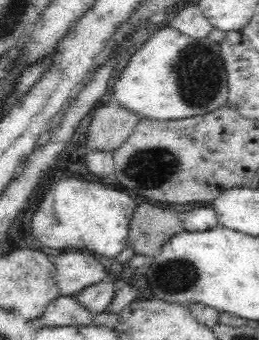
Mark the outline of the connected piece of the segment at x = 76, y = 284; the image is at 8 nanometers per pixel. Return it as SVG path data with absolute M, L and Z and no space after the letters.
M62 253L53 262L61 296L75 296L79 291L108 278L105 267L93 253Z

